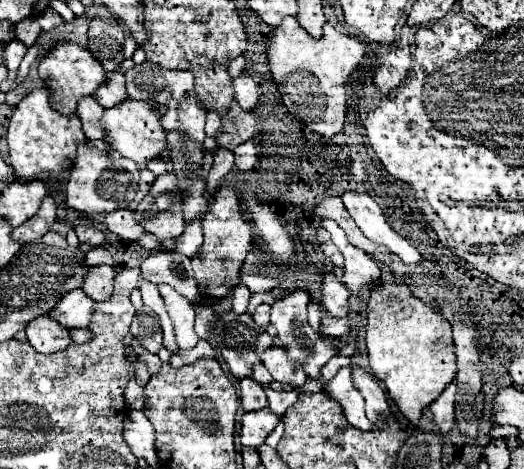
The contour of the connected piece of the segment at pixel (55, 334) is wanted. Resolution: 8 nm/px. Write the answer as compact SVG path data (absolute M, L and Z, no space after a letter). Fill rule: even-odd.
M36 317L26 327L28 343L40 353L56 353L74 345L68 327L60 327L56 319Z

